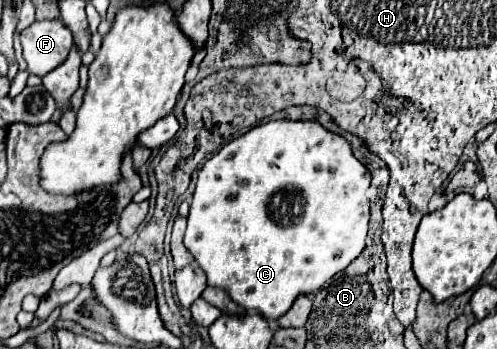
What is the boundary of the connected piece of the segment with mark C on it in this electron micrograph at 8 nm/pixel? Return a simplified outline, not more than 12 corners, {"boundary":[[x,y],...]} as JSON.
{"boundary":[[317,121],[201,167],[185,247],[275,331],[365,249],[371,171]]}

